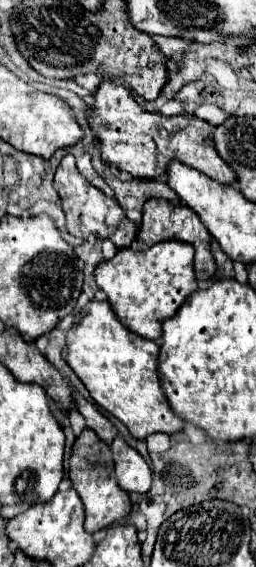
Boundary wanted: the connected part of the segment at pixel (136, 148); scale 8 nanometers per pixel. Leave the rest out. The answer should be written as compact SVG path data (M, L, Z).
M104 80L94 94L94 108L90 112L90 126L94 136L100 140L102 160L106 164L114 164L120 170L130 172L134 178L158 178L168 172L168 164L178 160L190 168L196 168L222 184L236 184L238 174L218 158L218 150L214 148L212 134L214 124L198 118L198 116L162 116L160 112L146 112L132 96L124 84L116 84L112 80Z

